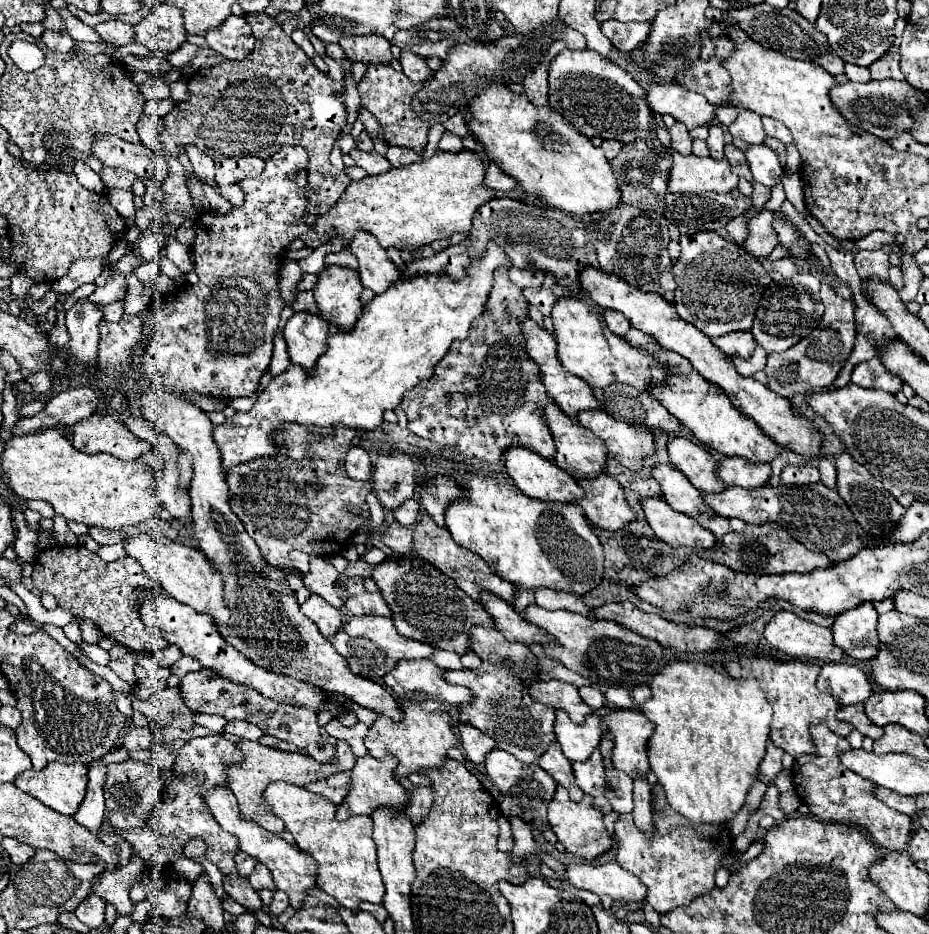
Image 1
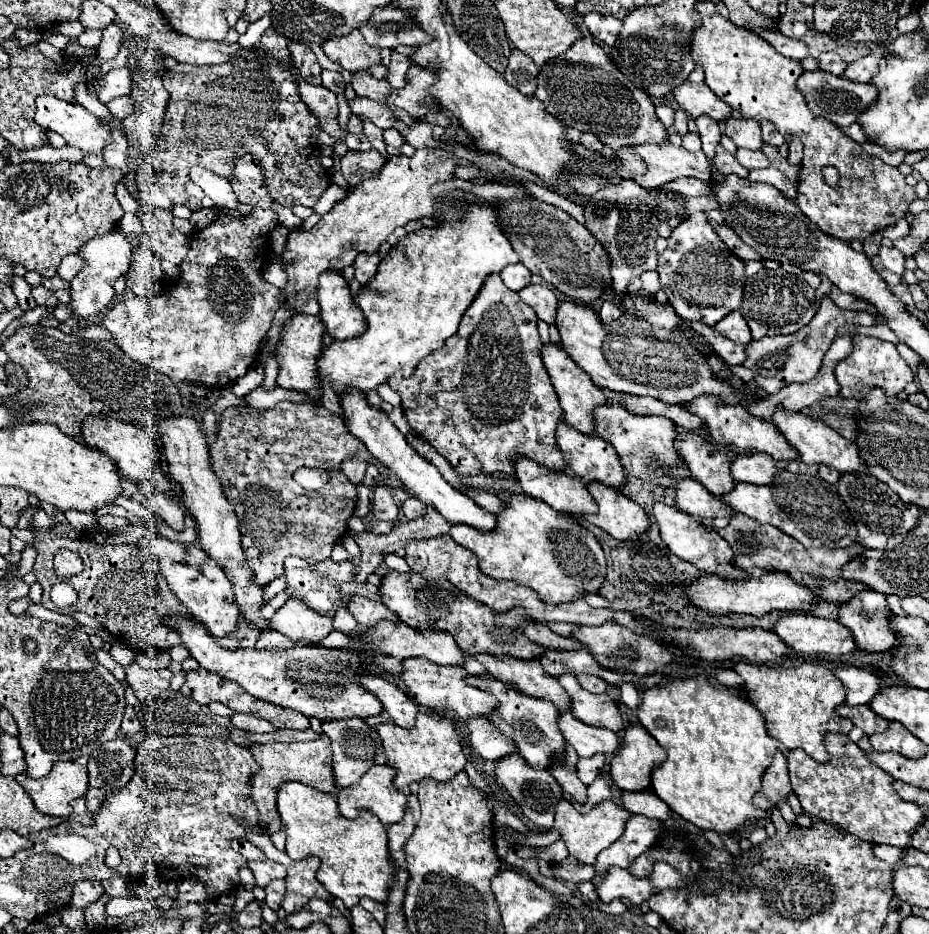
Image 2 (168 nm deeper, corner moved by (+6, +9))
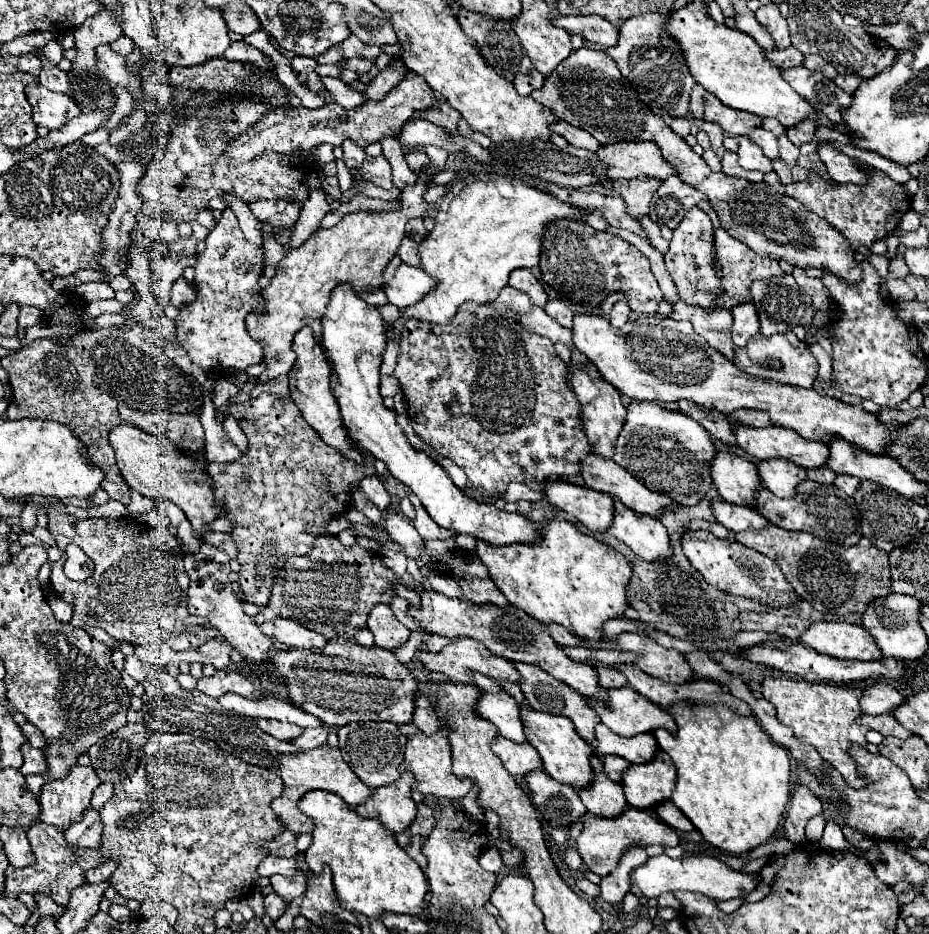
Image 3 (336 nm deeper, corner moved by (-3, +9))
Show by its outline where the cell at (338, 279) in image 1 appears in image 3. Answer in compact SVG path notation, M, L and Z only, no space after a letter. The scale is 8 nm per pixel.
M337 287L331 293L331 301L321 319L323 339L321 347L331 363L331 391L341 407L343 423L349 437L367 453L381 459L391 475L405 483L429 511L431 519L453 533L471 535L489 545L515 545L515 543L537 543L543 535L541 527L519 513L507 513L495 505L471 501L455 483L449 479L443 467L439 467L429 455L417 453L403 431L397 425L397 413L383 405L379 395L379 365L387 345L383 319L379 311L367 305L349 287Z

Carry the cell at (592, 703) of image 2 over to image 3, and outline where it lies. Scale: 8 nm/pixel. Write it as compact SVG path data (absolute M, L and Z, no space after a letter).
M609 689L607 695L607 705L593 701L589 701L589 705L597 711L601 723L605 723L615 733L623 737L635 737L639 733L653 733L655 729L677 731L673 715L663 707L651 703L647 697L639 695L635 689Z

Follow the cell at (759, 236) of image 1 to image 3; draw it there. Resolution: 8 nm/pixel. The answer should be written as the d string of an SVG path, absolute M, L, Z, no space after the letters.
M715 229L715 269L721 275L721 293L715 305L719 309L733 309L737 303L751 301L751 283L755 279L769 279L783 275L779 263L771 257L761 257L755 251L751 251L747 245L739 243L737 239L731 239L723 229Z

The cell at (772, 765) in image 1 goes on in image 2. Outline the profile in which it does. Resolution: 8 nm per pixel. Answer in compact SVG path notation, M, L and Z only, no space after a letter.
M776 753L762 777L762 789L754 795L752 803L755 807L766 810L769 804L777 805L782 798L787 800L790 793L792 787L788 779L786 757L782 753Z

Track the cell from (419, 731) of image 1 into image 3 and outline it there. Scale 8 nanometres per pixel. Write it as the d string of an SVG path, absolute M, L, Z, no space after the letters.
M439 729L435 735L425 735L425 733L415 733L407 739L405 747L405 761L399 765L399 773L411 771L417 779L417 791L423 795L433 795L433 797L445 797L445 799L463 799L471 783L467 779L459 779L451 771L451 745L449 745L449 731Z

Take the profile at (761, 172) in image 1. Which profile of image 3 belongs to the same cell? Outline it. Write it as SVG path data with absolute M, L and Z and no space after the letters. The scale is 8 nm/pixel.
M739 137L739 165L747 171L761 171L769 173L773 169L771 161L765 159L763 151L749 139L749 137Z

